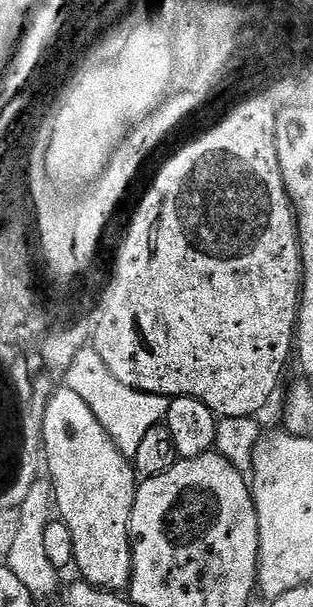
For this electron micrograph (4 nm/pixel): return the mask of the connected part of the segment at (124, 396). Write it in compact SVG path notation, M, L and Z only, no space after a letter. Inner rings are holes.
M85 348L74 357L74 362L70 364L66 375L66 386L76 395L82 396L86 404L90 404L90 412L98 416L98 424L102 424L110 440L114 440L115 446L129 460L135 459L146 432L161 425L168 417L169 399L163 398L160 394L142 392L122 384L122 380L118 380L114 372L106 368L102 356L98 356L94 348Z

